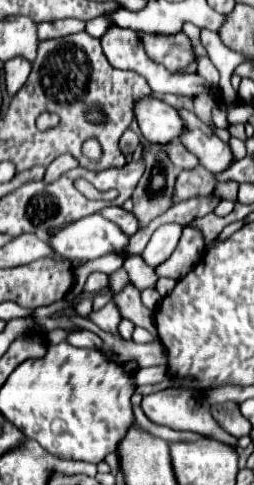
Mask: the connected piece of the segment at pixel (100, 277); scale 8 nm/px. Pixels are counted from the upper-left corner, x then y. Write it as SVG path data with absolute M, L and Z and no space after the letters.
M91 273L83 291L85 291L85 293L97 293L97 291L101 291L103 287L107 287L107 275L105 275L105 273Z

